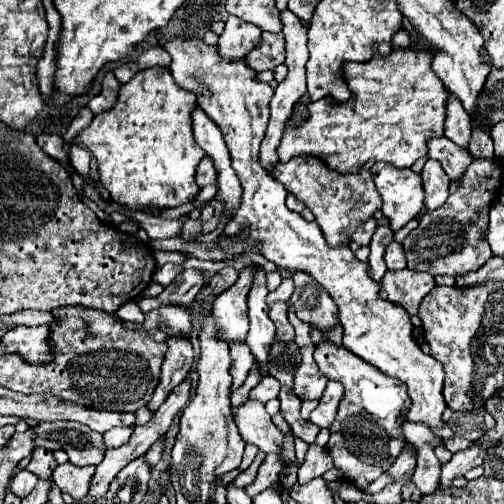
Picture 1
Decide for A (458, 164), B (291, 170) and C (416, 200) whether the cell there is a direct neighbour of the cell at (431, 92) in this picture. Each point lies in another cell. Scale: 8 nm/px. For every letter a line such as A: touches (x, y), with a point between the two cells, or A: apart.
A: touches (429, 141)
B: touches (324, 162)
C: touches (391, 164)

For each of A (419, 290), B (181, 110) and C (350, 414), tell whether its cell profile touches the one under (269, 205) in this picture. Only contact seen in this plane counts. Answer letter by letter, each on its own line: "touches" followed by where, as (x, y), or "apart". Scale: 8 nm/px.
A: touches (392, 302)
B: touches (182, 87)
C: touches (384, 374)

